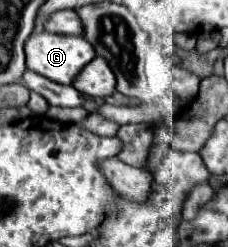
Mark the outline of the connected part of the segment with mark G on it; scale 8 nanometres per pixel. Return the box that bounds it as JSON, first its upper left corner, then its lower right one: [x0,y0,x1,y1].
[25,32,95,84]

